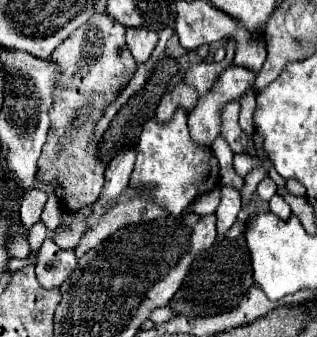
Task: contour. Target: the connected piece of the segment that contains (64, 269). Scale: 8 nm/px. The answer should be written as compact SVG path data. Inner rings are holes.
M46 240L38 250L36 276L42 288L60 288L60 284L74 272L74 250L62 250L54 240Z

